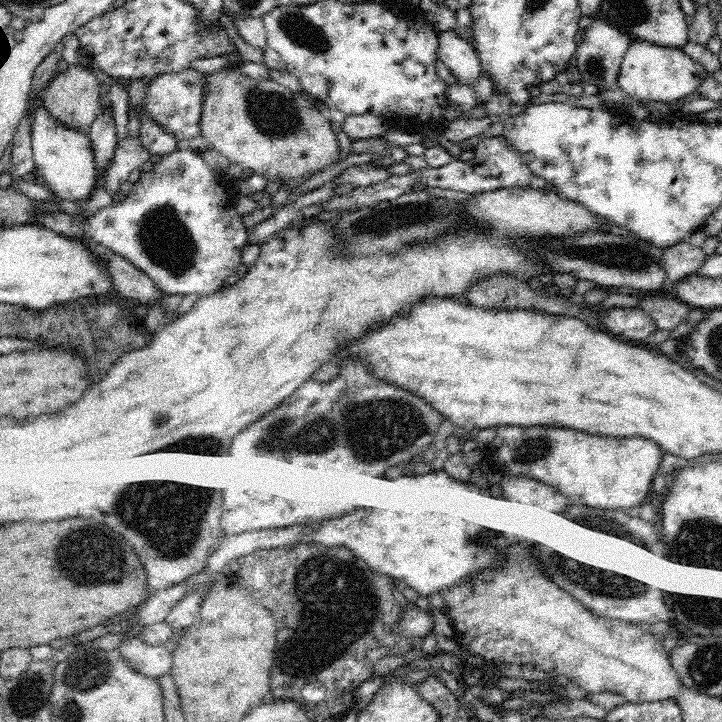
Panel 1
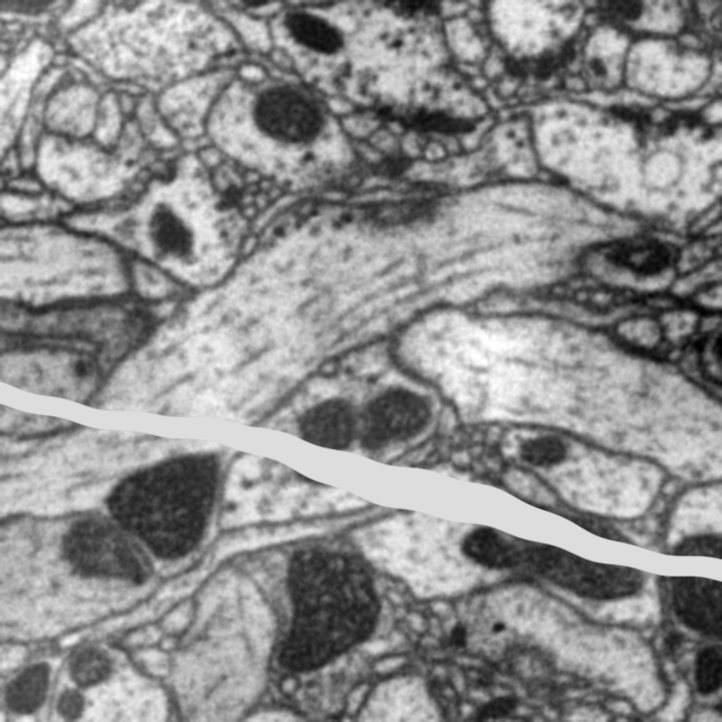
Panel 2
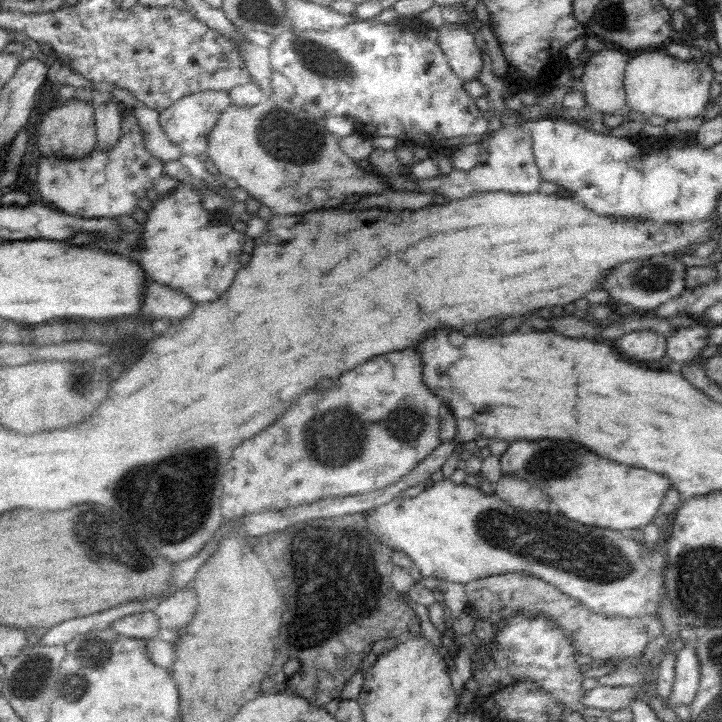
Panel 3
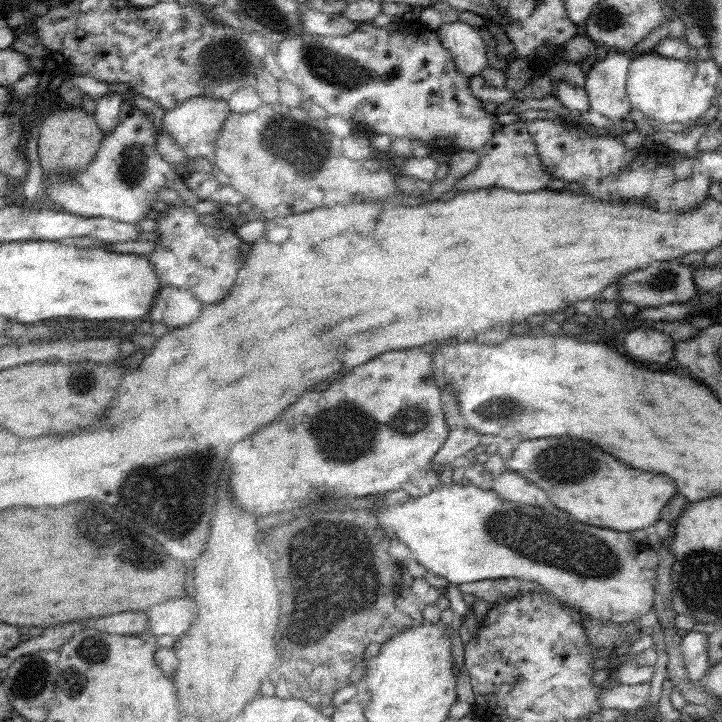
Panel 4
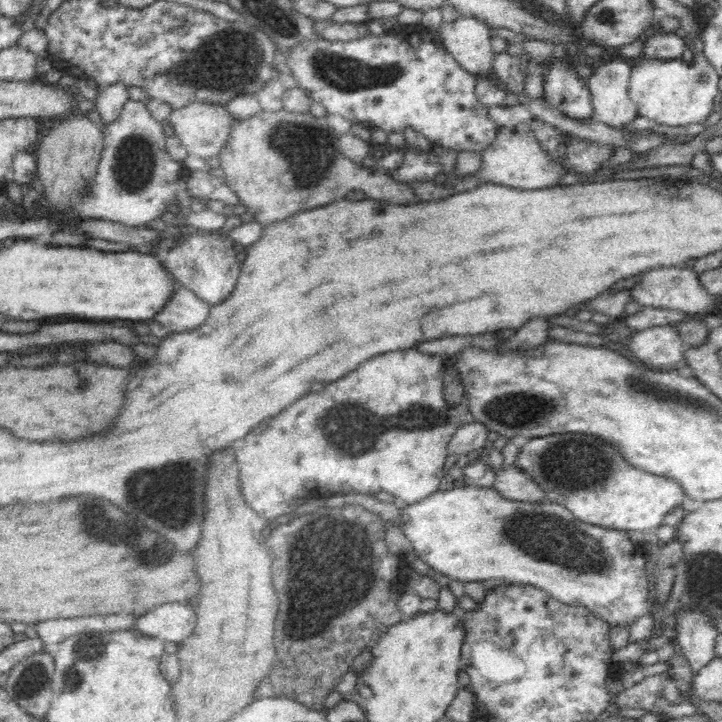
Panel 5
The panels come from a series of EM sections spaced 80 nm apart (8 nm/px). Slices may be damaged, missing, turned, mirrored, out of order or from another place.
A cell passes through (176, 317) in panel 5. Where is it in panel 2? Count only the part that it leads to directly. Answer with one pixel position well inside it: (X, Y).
(151, 283)

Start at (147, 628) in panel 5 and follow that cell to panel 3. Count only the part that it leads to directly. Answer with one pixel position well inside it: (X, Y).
(176, 612)

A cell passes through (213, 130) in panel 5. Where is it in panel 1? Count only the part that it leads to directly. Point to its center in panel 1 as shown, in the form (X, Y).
(176, 99)

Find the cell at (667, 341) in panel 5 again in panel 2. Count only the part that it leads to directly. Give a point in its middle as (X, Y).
(642, 332)

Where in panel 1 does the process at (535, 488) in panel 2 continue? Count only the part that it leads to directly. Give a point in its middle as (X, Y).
(529, 497)

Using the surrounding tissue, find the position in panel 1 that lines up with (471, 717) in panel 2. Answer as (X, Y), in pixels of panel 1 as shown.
(473, 714)

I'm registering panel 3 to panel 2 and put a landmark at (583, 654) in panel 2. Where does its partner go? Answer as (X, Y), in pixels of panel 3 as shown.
(587, 639)

